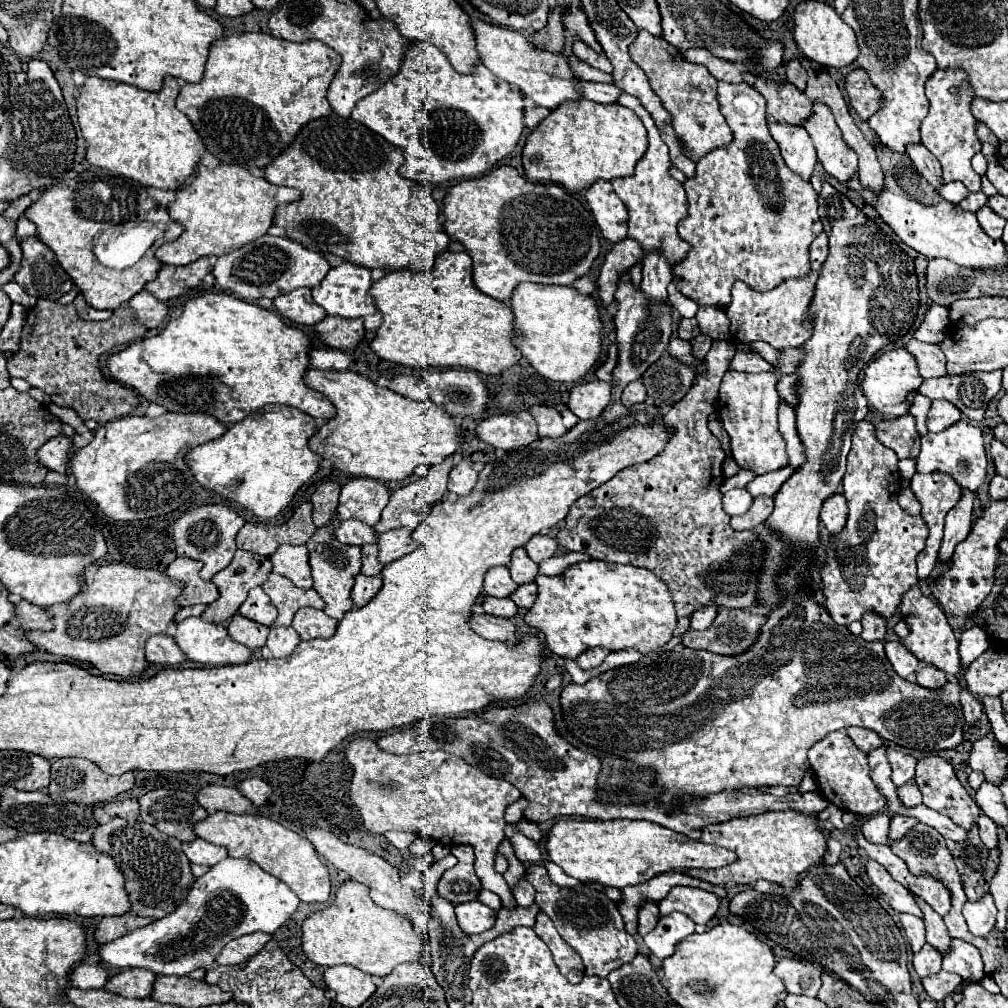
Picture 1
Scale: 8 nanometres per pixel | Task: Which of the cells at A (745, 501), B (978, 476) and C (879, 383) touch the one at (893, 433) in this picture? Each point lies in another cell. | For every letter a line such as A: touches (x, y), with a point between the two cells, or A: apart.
A: apart
B: touches (920, 447)
C: touches (895, 416)

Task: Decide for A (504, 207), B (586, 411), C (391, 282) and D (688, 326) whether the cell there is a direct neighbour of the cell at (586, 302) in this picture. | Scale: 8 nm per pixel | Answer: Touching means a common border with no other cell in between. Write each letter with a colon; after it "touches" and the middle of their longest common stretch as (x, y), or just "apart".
A: touches (538, 283)
B: touches (581, 381)
C: touches (515, 331)
D: apart

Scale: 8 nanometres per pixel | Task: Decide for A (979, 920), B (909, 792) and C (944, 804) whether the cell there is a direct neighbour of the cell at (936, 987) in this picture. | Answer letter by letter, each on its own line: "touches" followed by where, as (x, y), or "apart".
A: apart
B: apart
C: apart

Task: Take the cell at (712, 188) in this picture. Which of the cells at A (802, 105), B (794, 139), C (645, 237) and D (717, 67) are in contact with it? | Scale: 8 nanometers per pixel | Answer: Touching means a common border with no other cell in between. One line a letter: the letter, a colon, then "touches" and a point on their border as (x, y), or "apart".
A: touches (763, 98)
B: touches (781, 154)
C: touches (677, 225)
D: touches (729, 82)

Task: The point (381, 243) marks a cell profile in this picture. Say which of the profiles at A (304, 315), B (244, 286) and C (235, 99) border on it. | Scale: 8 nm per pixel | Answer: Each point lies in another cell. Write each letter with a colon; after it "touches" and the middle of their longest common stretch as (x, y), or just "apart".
A: apart
B: touches (305, 245)
C: touches (296, 136)

